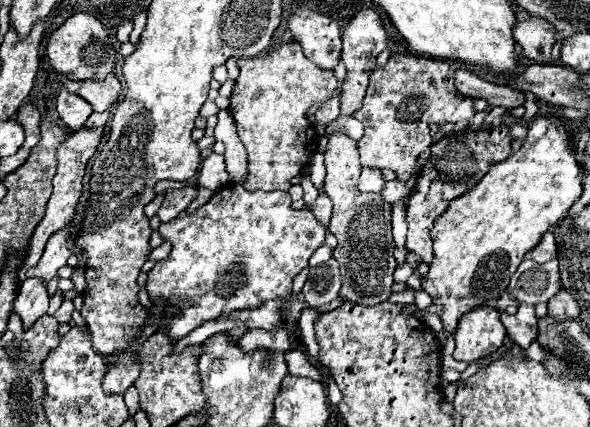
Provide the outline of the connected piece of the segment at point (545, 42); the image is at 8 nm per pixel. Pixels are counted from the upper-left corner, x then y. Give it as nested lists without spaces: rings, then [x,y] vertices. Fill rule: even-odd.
[[[531,17],[527,21],[517,21],[513,27],[515,41],[523,47],[523,55],[533,63],[551,63],[551,49],[555,43],[555,29],[539,19]]]

